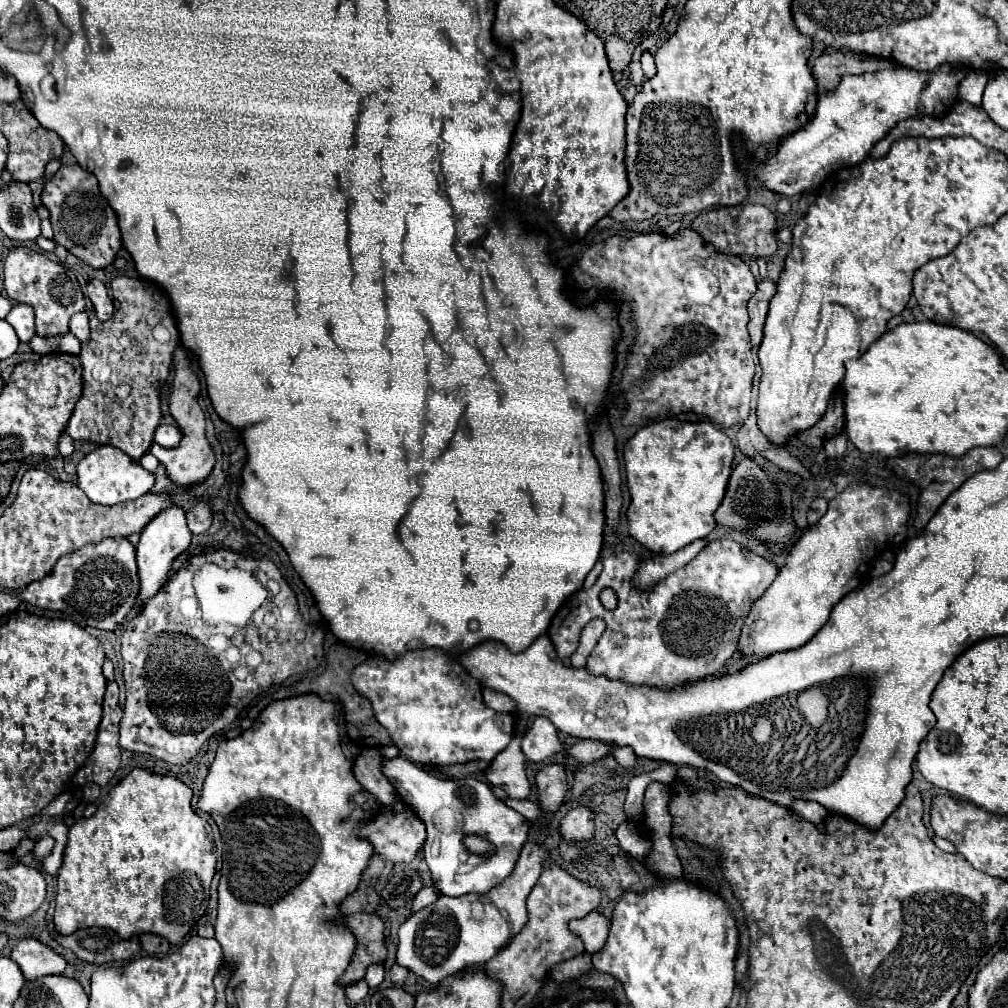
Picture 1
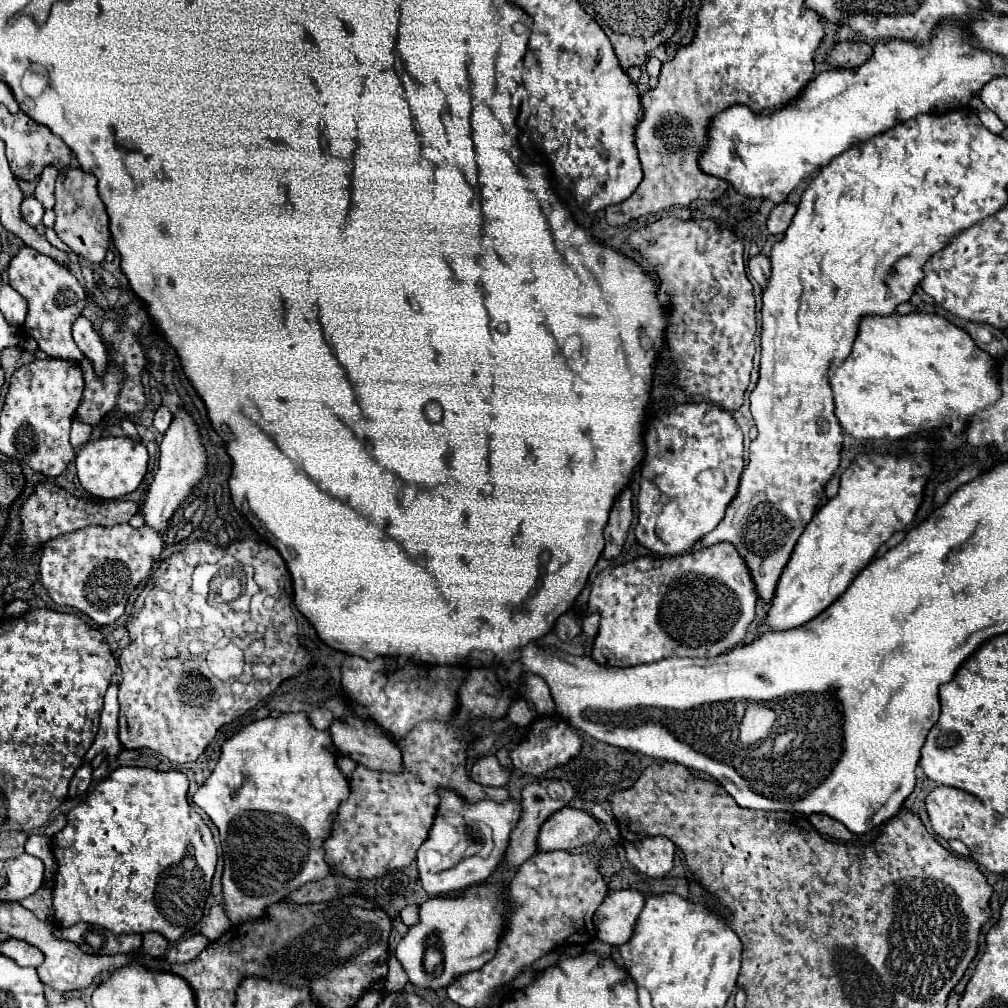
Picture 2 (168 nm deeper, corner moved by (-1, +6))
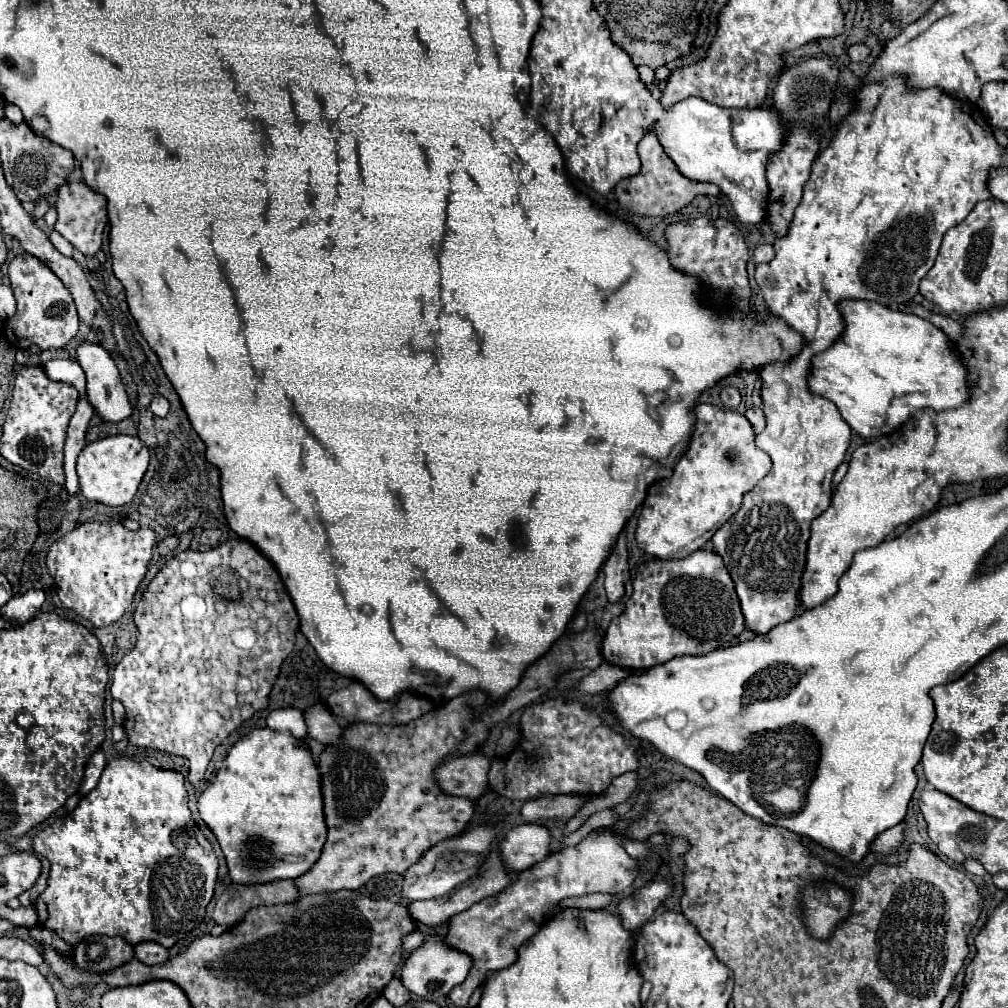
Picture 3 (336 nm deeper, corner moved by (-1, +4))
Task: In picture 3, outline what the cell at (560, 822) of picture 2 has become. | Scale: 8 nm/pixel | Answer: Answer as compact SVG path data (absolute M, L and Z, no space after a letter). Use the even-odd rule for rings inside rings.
M518 825L500 841L502 859L510 871L524 871L550 853L550 831L544 825Z

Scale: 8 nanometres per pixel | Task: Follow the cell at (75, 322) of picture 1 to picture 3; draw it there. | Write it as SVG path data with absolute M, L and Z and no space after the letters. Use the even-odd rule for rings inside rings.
M76 341L76 361L80 363L80 367L86 373L86 393L88 399L92 403L92 407L100 413L100 417L104 421L122 421L126 417L130 417L132 413L132 405L128 401L128 395L124 391L124 385L120 381L120 373L118 367L114 363L114 359L110 357L110 353L100 345L100 343L90 343L90 341Z

